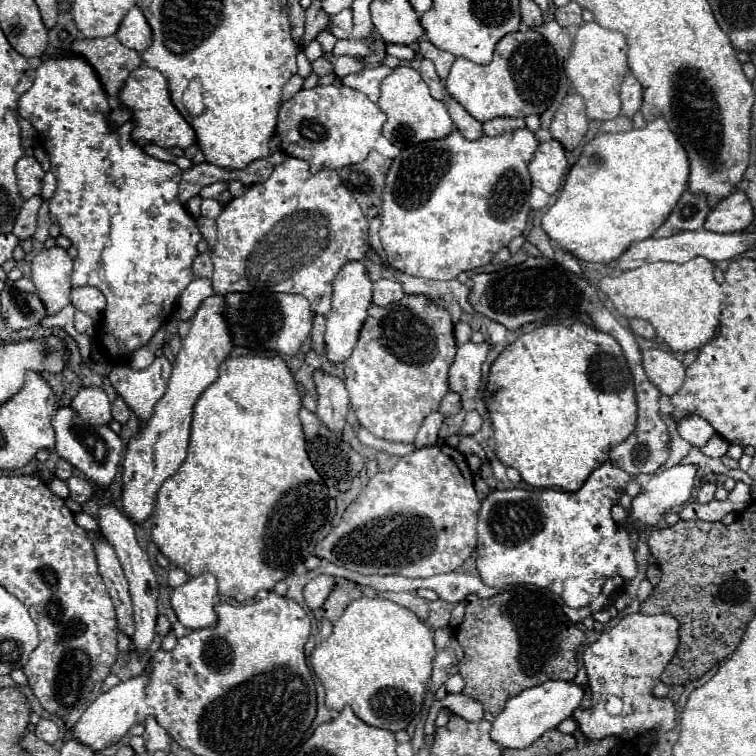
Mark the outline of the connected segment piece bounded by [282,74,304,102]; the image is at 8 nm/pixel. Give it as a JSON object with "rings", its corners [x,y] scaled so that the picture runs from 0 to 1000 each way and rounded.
{"rings":[[[389,98],[381,108],[378,108],[378,114],[376,114],[376,119],[373,119],[373,135],[378,135],[378,132],[384,132],[397,116],[399,116],[399,103],[394,101],[394,98]]]}

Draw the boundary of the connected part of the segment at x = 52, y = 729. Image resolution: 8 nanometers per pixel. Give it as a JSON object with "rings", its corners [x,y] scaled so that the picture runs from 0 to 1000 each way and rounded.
{"rings":[[[53,950],[53,955],[48,958],[48,966],[45,966],[45,971],[53,976],[53,979],[58,979],[58,981],[63,981],[63,984],[74,984],[77,979],[79,979],[79,963],[69,955],[69,952],[58,952],[58,950]]]}

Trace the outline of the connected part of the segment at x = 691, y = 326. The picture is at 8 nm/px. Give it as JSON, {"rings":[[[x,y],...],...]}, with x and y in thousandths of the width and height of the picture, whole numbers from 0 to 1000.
{"rings":[[[915,341],[905,349],[862,347],[817,365],[796,368],[794,384],[810,397],[820,418],[860,426],[868,444],[876,447],[889,466],[905,468],[937,455],[952,431],[955,384],[942,357],[944,349],[934,341]]]}

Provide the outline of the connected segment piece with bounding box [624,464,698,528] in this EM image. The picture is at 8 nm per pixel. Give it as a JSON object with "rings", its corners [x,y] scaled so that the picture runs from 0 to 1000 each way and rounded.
{"rings":[[[894,614],[886,619],[874,619],[861,628],[849,627],[847,653],[836,661],[836,675],[831,677],[831,688],[828,688],[825,698],[831,698],[831,696],[865,696],[876,685],[876,680],[907,667],[915,656],[915,648],[918,648],[921,624],[923,624],[921,614]]]}

